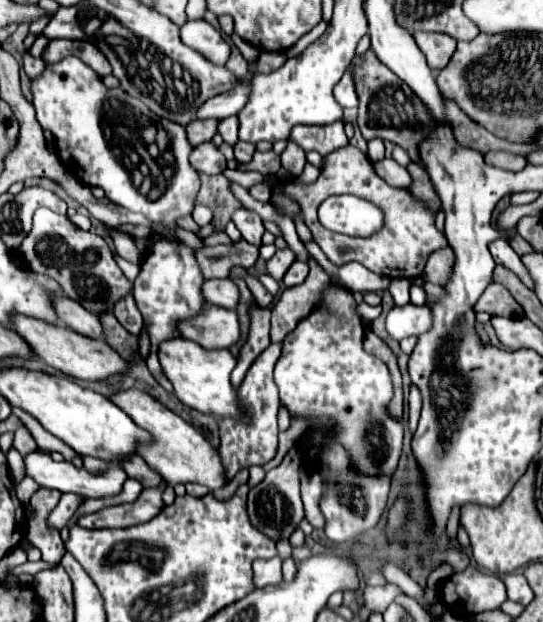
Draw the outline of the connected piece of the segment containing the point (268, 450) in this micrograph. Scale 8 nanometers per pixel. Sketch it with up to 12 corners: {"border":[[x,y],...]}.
{"border":[[280,343],[248,369],[238,403],[248,423],[218,421],[230,481],[264,465],[278,447]]}

